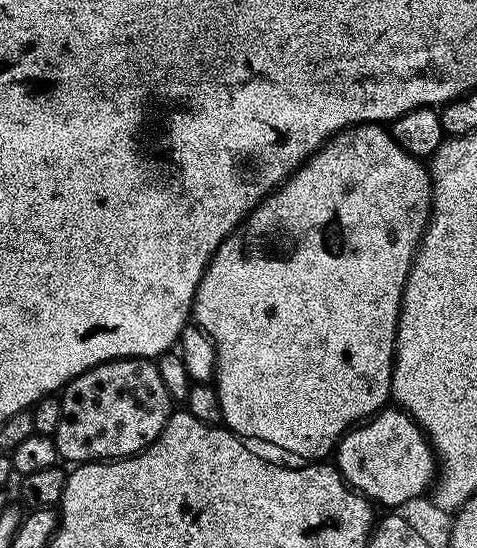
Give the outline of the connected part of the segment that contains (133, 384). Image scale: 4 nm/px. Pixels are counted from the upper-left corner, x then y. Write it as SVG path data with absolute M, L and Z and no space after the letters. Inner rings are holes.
M122 358L93 366L64 387L54 437L56 453L71 464L126 458L145 450L166 424L168 386L155 361Z

